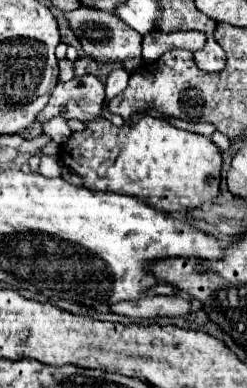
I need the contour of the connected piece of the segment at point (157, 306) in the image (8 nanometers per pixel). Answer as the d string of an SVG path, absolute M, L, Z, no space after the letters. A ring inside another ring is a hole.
M152 295L142 297L138 301L124 301L118 305L112 305L112 311L126 317L184 317L192 313L192 305L182 295Z

